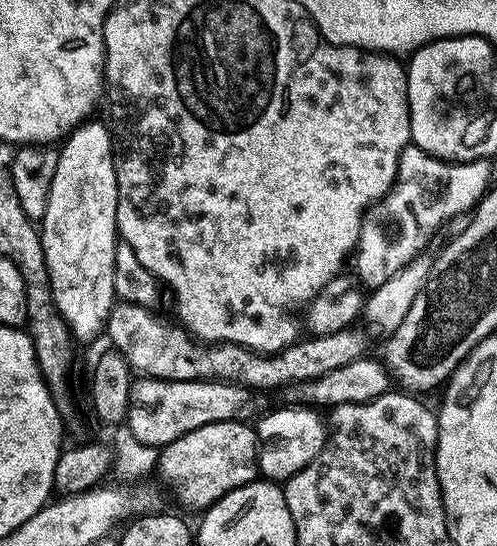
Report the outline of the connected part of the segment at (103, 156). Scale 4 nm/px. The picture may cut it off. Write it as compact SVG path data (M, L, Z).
M94 122L81 123L65 136L61 144L63 147L58 151L58 164L55 176L52 178L50 196L47 198L47 209L40 220L44 257L58 313L70 327L70 334L78 341L94 339L98 334L101 336L106 329L106 318L116 305L112 281L114 250L120 241L116 221L118 204L118 186L114 168L116 156L111 128L105 122L104 124Z

